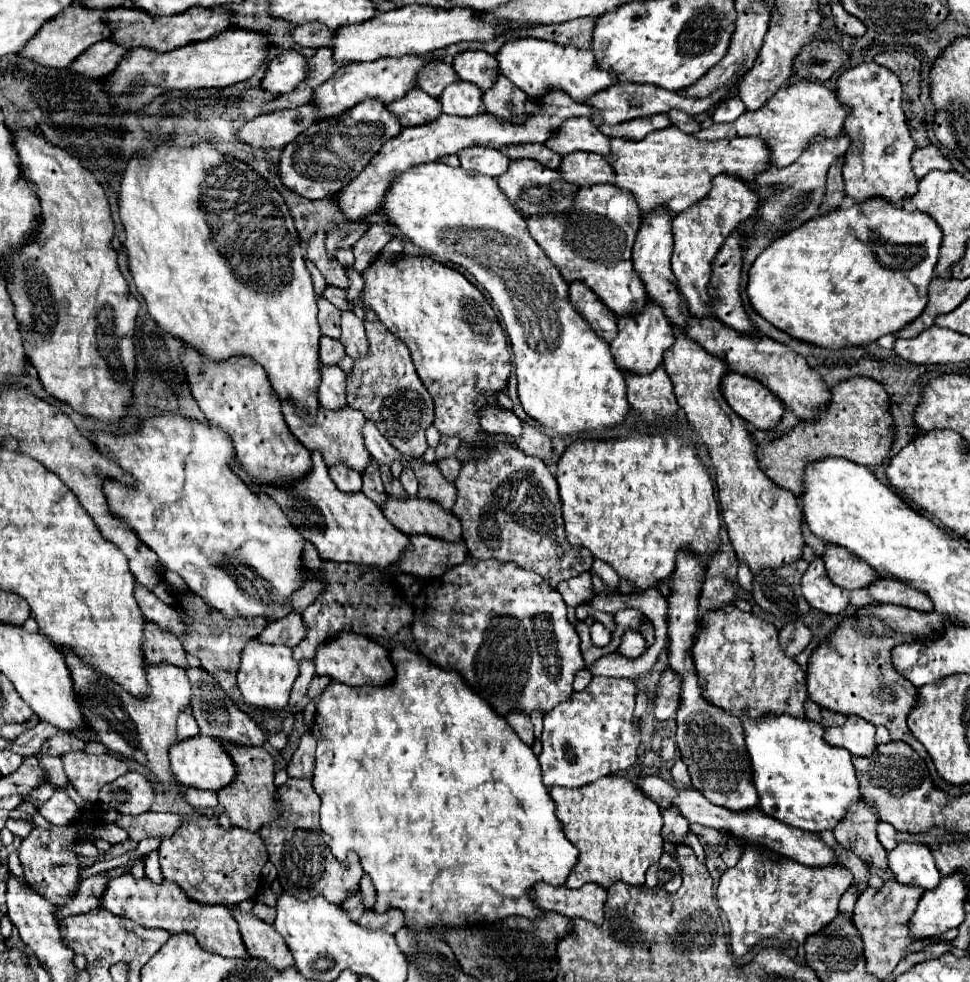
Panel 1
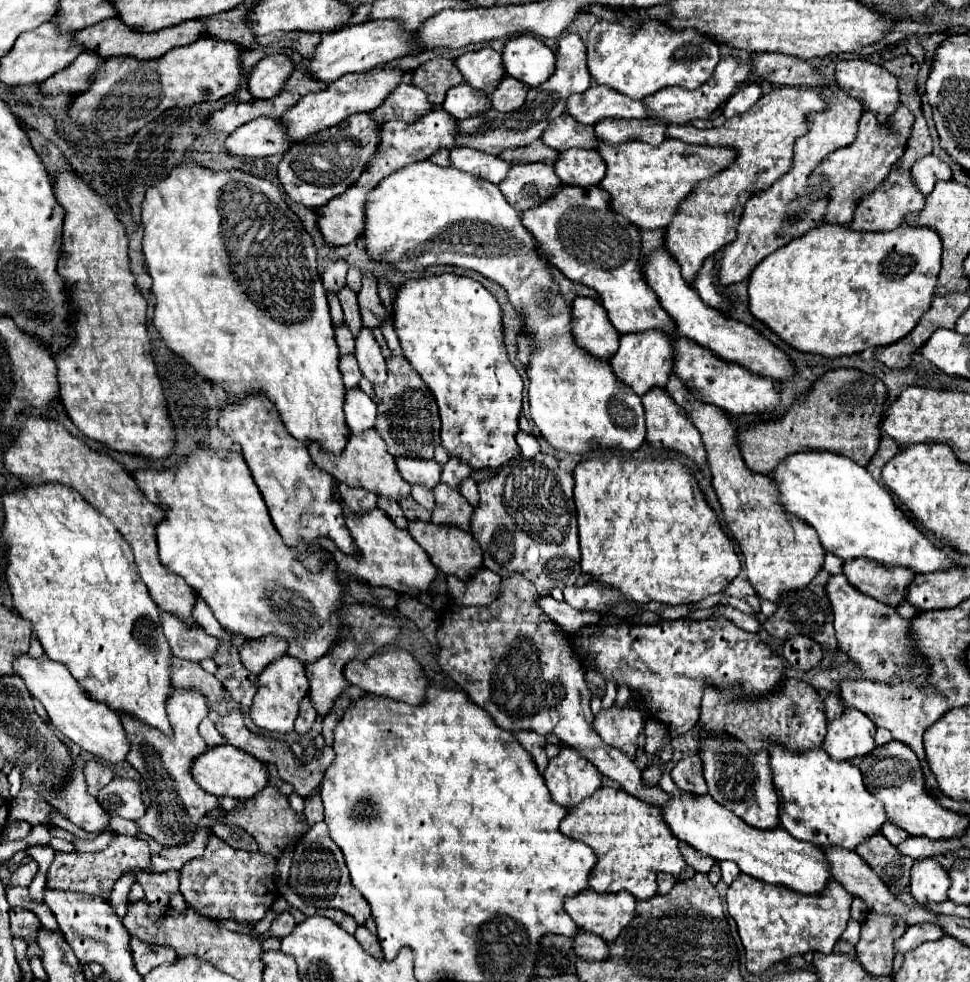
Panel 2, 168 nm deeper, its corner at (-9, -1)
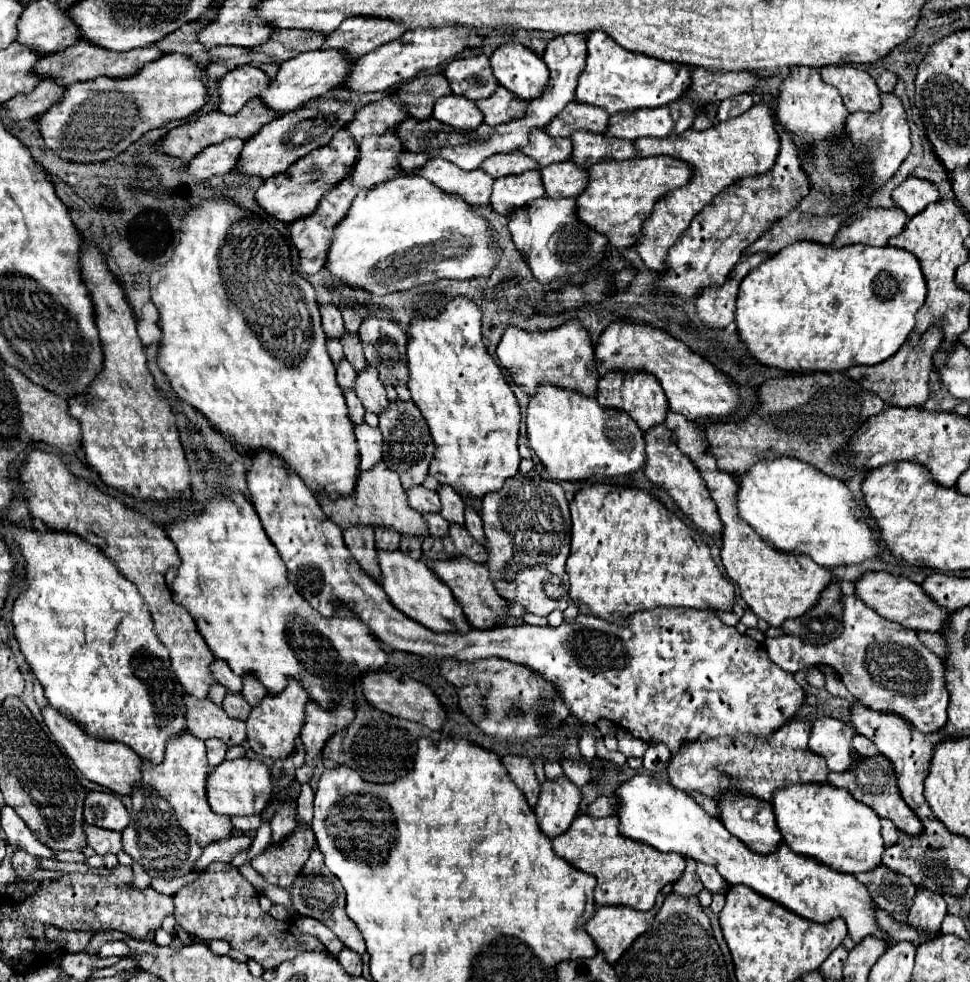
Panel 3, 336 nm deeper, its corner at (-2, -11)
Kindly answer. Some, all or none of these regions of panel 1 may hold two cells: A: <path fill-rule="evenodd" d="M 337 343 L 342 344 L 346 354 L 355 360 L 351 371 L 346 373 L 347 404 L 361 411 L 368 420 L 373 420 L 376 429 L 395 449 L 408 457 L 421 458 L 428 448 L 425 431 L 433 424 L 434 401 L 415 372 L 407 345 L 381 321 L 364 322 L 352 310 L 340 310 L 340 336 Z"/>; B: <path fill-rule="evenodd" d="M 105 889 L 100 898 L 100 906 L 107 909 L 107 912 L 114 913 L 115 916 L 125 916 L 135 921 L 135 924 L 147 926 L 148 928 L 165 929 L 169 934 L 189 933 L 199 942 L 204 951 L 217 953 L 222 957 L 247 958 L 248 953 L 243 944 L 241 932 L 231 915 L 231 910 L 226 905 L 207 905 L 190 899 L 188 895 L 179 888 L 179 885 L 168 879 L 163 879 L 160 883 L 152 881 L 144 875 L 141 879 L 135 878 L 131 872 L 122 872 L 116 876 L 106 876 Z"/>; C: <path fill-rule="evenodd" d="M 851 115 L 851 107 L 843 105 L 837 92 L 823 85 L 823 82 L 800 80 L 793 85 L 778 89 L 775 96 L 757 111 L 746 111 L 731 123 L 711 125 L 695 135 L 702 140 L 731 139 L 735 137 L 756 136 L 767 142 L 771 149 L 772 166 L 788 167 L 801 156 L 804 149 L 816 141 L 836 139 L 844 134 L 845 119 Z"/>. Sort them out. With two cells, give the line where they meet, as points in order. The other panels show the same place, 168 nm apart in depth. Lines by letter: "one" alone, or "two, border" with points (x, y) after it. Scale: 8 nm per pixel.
A: two, border (364, 322), (363, 326), (368, 347), (366, 355), (355, 360)
B: one
C: one

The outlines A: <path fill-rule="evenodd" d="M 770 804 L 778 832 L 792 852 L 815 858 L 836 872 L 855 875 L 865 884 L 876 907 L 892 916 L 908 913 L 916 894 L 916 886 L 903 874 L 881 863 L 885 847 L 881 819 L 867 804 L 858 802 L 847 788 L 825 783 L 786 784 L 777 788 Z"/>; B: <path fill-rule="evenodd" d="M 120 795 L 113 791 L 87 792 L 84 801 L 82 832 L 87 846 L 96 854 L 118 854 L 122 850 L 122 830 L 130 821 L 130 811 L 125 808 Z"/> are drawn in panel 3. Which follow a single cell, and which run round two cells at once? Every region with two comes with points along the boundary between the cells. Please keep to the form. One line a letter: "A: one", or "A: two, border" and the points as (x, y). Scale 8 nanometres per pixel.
A: two, border (880, 863), (871, 869), (853, 874)
B: two, border (84, 822), (103, 827), (121, 832)

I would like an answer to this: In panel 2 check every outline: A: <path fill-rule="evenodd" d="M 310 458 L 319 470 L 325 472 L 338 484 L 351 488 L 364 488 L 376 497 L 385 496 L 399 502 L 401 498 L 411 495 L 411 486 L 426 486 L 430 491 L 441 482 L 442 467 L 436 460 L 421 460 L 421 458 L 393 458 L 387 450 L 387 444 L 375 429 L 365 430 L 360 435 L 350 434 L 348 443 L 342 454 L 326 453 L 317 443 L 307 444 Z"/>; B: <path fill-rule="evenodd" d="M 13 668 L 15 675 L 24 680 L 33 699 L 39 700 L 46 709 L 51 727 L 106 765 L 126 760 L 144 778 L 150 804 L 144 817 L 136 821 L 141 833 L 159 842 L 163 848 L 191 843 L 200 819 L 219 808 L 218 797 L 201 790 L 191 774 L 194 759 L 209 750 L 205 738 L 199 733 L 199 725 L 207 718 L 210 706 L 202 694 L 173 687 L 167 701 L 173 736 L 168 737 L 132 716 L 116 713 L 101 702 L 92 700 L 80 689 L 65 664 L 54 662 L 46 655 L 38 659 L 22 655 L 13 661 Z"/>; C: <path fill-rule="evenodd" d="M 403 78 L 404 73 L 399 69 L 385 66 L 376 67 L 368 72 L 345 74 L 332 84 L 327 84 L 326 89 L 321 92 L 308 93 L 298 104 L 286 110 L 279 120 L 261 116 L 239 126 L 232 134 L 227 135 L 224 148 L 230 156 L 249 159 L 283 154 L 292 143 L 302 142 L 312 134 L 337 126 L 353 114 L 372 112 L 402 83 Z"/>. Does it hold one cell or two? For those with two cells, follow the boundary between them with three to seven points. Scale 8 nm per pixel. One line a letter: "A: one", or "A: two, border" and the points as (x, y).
A: two, border (396, 459), (395, 466), (399, 474), (411, 485)
B: two, border (119, 713), (125, 736), (130, 745), (125, 759)
C: two, border (278, 121), (286, 128), (286, 132), (292, 142)

